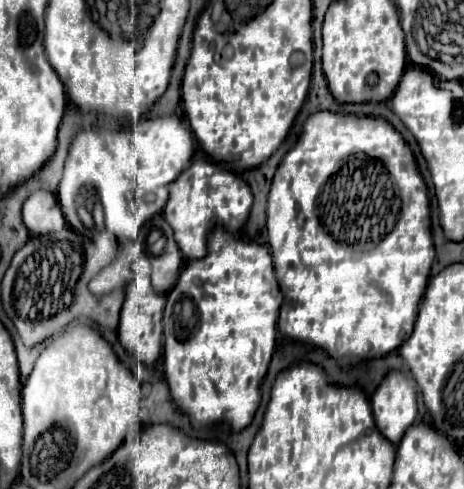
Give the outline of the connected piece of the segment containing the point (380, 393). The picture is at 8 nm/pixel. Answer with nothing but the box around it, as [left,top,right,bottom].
[371,372,417,444]

